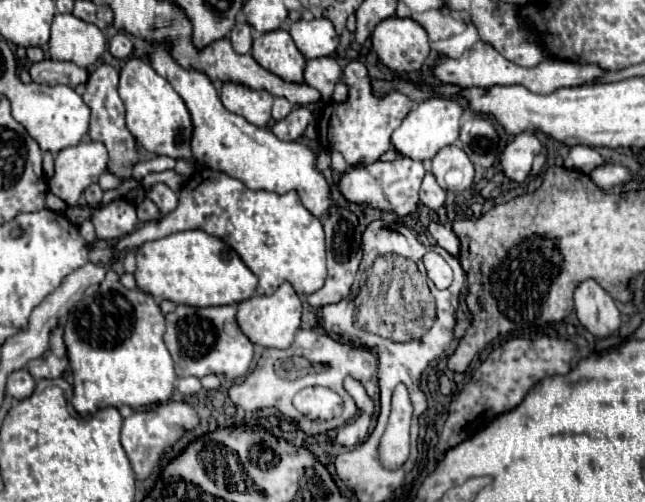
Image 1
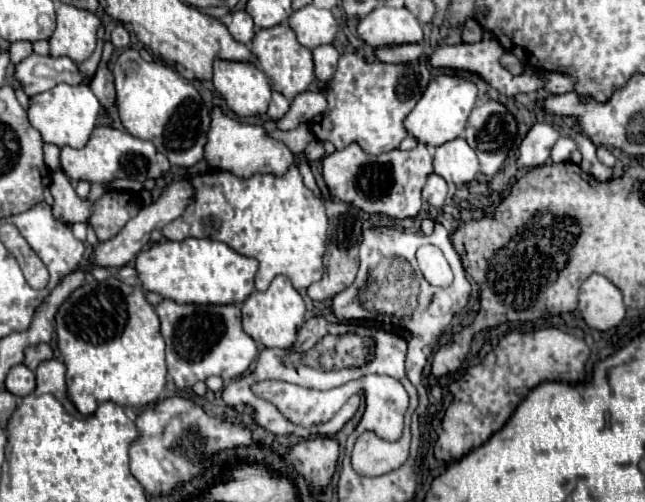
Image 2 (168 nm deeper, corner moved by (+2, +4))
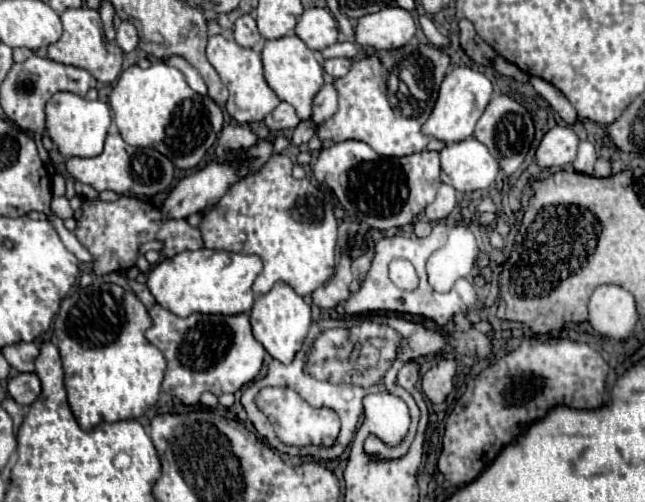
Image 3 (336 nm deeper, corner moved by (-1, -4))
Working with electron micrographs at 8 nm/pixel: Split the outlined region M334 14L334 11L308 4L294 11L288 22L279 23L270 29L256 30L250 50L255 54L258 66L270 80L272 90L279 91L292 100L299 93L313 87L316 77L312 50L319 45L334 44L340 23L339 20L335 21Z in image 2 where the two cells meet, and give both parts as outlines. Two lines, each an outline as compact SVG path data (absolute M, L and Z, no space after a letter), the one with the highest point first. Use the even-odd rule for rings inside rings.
M308 4L289 16L288 25L295 32L299 44L313 50L319 45L334 44L340 23L335 21L334 14L334 11Z
M288 22L279 23L270 29L256 30L250 50L255 54L258 66L270 80L272 90L279 91L292 100L299 93L308 91L313 87L316 77L314 76L312 50L299 44L295 32L288 25Z

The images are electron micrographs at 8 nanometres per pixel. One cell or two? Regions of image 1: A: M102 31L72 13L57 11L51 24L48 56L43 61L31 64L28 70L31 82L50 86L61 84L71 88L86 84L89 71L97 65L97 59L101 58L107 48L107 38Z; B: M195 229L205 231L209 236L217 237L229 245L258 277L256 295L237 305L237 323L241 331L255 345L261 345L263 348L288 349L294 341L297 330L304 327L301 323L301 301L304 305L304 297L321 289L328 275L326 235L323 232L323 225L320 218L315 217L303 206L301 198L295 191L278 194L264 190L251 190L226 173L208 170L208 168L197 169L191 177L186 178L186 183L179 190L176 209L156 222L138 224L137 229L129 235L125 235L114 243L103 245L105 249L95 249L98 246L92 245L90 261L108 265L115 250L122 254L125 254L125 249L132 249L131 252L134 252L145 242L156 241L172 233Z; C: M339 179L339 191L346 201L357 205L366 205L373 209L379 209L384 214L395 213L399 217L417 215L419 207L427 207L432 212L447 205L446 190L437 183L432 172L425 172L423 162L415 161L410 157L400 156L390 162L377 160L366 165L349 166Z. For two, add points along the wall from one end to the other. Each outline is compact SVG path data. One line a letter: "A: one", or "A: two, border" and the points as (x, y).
A: two, border (47, 58), (74, 62), (88, 71)
B: two, border (256, 294), (271, 294), (284, 281), (287, 281), (295, 292), (303, 297)
C: two, border (426, 173), (419, 187), (419, 203), (421, 205)

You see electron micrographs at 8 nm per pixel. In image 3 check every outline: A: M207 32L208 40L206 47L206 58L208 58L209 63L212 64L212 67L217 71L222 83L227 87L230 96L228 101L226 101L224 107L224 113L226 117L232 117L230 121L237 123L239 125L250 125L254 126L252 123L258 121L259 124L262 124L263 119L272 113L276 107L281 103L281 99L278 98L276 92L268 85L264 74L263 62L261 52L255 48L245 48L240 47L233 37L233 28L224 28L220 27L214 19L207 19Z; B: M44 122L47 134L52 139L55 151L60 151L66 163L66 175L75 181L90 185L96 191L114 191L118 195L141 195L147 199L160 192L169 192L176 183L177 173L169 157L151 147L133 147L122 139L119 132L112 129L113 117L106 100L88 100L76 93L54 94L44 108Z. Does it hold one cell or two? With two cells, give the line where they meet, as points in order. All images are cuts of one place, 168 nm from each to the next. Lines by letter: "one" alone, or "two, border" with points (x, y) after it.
A: one
B: two, border (111, 132), (105, 138), (103, 148), (98, 154), (89, 157), (70, 156), (64, 159)

